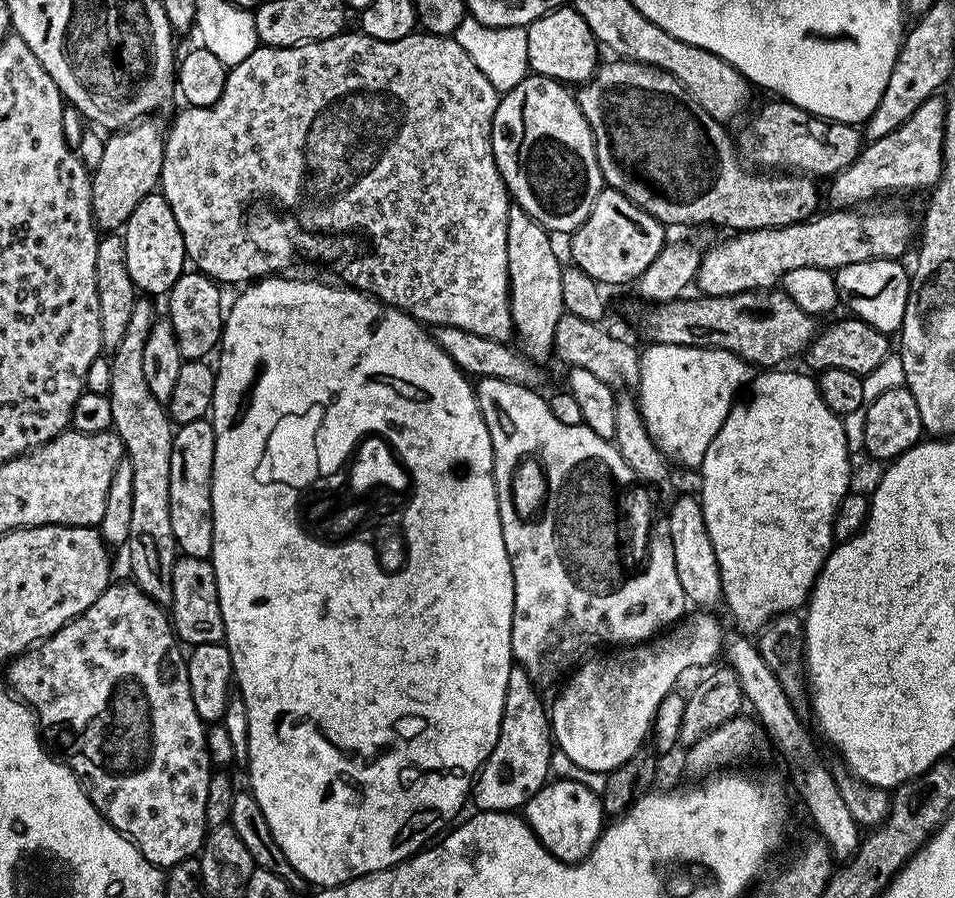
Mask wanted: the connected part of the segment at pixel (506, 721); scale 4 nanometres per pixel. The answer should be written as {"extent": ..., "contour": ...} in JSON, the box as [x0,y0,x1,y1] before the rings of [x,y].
{"extent":[474,667,554,812],"contour":[[[512,667],[510,678],[506,682],[506,702],[502,710],[502,726],[498,734],[498,742],[474,781],[474,800],[476,796],[475,807],[477,809],[486,812],[516,812],[523,809],[526,801],[537,796],[543,790],[544,785],[549,783],[554,737],[550,712],[546,707],[546,700],[544,704],[543,698],[540,697],[540,692],[541,689],[533,684],[523,668]]]}

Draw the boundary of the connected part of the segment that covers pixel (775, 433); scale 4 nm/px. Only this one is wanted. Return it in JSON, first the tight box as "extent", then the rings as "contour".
{"extent":[698,370,852,630],"contour":[[[764,370],[747,385],[746,395],[733,404],[726,422],[722,422],[722,430],[714,434],[714,442],[710,442],[710,450],[706,450],[706,458],[700,463],[700,492],[698,499],[702,506],[702,514],[706,518],[706,530],[710,530],[710,542],[714,542],[714,558],[718,558],[718,570],[722,578],[723,607],[732,611],[732,616],[740,624],[749,624],[753,630],[768,623],[774,616],[782,612],[796,612],[807,605],[812,595],[812,587],[816,584],[818,574],[826,562],[828,553],[834,547],[833,524],[836,512],[845,495],[850,492],[848,475],[852,468],[848,465],[850,453],[844,422],[839,415],[832,412],[820,393],[819,383],[800,372],[782,372],[784,370]]]}

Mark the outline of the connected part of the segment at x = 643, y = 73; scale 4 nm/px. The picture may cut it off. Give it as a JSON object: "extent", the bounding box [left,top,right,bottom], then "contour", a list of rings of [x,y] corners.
{"extent":[587,62,822,230],"contour":[[[616,62],[609,68],[597,67],[596,75],[590,81],[592,87],[592,112],[587,113],[588,125],[592,127],[592,137],[596,143],[596,157],[600,172],[604,175],[604,182],[607,187],[616,188],[622,194],[630,198],[642,210],[646,210],[655,220],[659,220],[665,226],[671,224],[717,224],[720,228],[732,228],[728,230],[751,230],[754,228],[784,228],[788,224],[801,223],[805,218],[812,218],[817,215],[820,200],[822,204],[822,192],[816,189],[817,181],[813,177],[804,174],[761,174],[756,170],[749,170],[742,163],[738,155],[737,145],[733,137],[728,137],[728,132],[721,121],[715,120],[691,94],[684,91],[684,84],[678,82],[670,73],[650,64],[638,64],[635,62]]]}

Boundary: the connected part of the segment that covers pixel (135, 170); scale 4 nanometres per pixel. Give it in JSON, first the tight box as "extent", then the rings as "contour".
{"extent":[91,118,165,234],"contour":[[[144,118],[111,133],[104,140],[102,162],[91,169],[92,216],[97,229],[104,234],[112,234],[123,229],[125,222],[134,214],[134,206],[157,191],[162,174],[165,133],[155,124],[155,119]]]}

